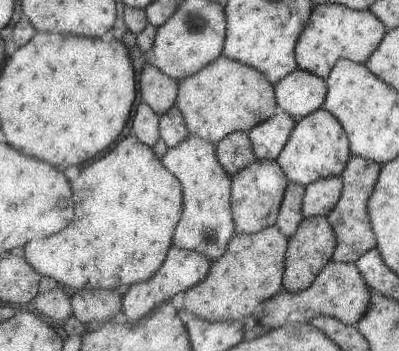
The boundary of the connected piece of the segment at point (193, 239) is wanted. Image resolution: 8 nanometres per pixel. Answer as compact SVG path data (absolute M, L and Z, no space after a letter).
M190 134L181 144L168 148L161 159L179 177L184 188L184 213L174 234L174 244L200 252L216 262L225 256L231 239L237 234L232 209L232 176L219 160L218 143Z

